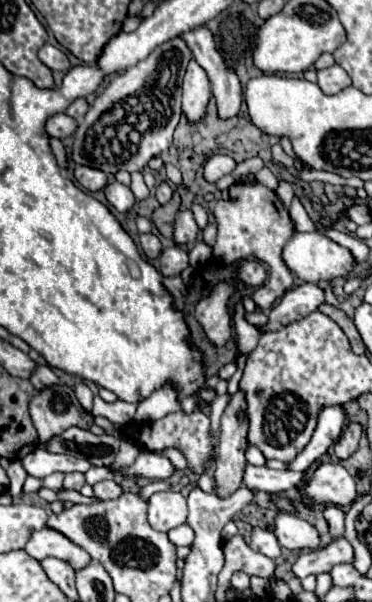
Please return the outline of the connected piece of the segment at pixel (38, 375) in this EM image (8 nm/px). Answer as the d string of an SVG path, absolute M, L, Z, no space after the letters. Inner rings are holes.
M37 365L35 371L31 373L29 381L33 383L35 389L45 389L45 387L49 387L49 385L55 385L59 379L57 379L57 375L49 369L49 365Z

